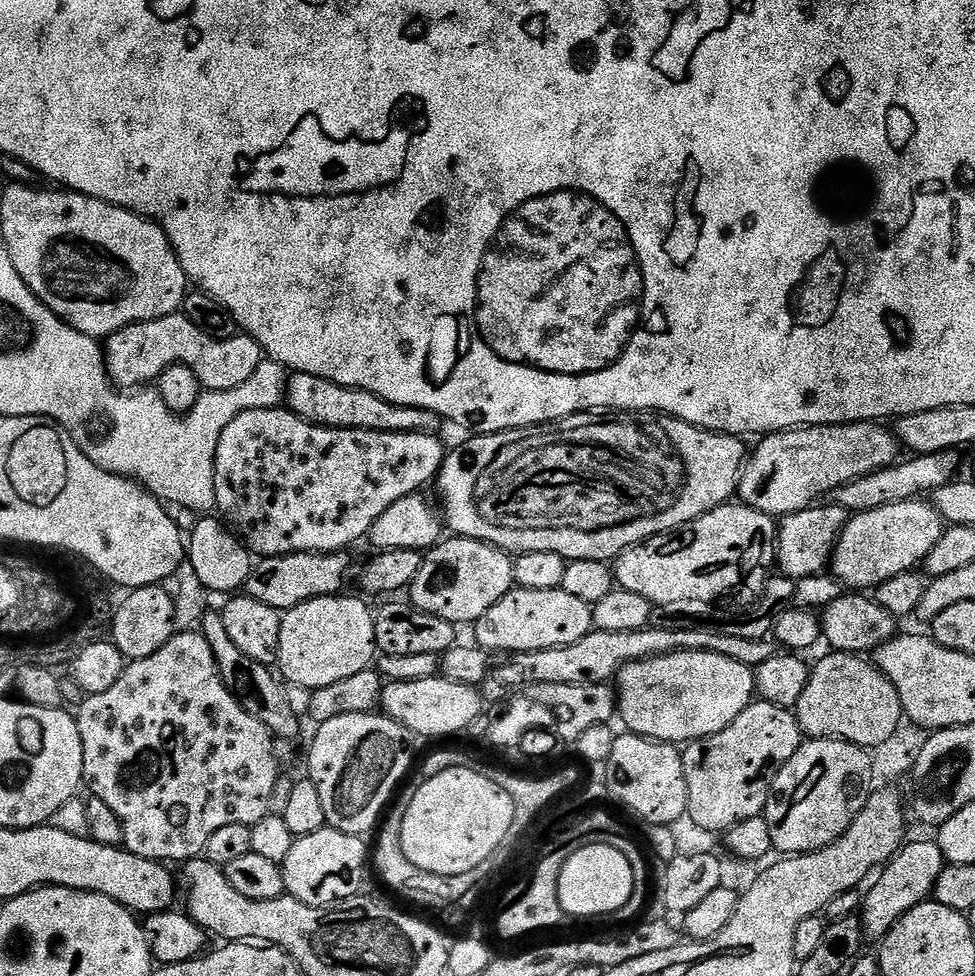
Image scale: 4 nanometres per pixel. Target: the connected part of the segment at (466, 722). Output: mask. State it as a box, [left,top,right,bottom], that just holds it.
[379,674,482,737]

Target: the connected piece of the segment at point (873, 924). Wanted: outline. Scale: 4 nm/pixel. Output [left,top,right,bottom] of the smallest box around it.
[862,839,945,942]

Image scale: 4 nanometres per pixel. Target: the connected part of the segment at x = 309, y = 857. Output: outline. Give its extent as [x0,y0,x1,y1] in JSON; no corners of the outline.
[283,827,370,909]

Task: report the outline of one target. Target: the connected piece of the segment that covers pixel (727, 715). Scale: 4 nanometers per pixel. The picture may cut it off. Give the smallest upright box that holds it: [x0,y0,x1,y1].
[614,652,757,746]

